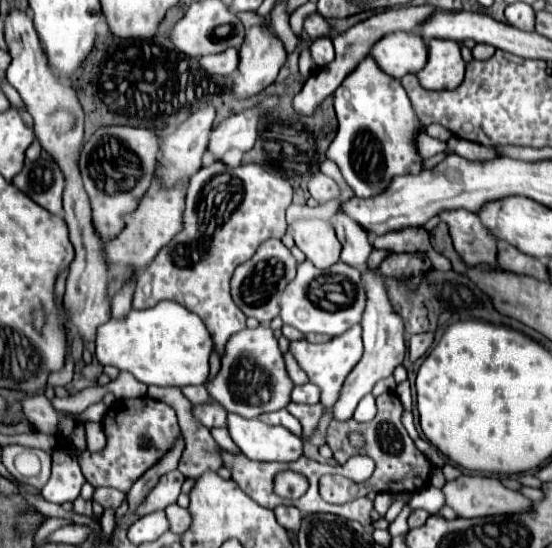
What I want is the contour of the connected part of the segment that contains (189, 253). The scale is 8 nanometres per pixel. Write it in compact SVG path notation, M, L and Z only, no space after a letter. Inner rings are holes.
M215 162L211 166L201 168L197 174L191 176L189 180L189 188L187 188L187 208L183 214L185 220L185 228L155 256L155 260L139 274L137 278L137 286L133 292L133 308L143 310L143 308L151 308L161 300L175 300L181 306L185 306L187 310L195 312L197 316L201 316L201 320L205 322L207 330L211 332L213 344L215 344L215 352L219 354L219 358L225 352L225 344L227 340L239 332L245 330L245 314L235 306L231 292L229 292L229 282L233 276L233 270L247 262L259 248L259 244L267 238L283 238L283 234L287 232L287 222L285 222L285 210L291 204L293 198L293 188L287 182L287 178L283 178L281 174L273 174L269 172L265 166L261 164L245 164L245 166L225 166L223 162Z

